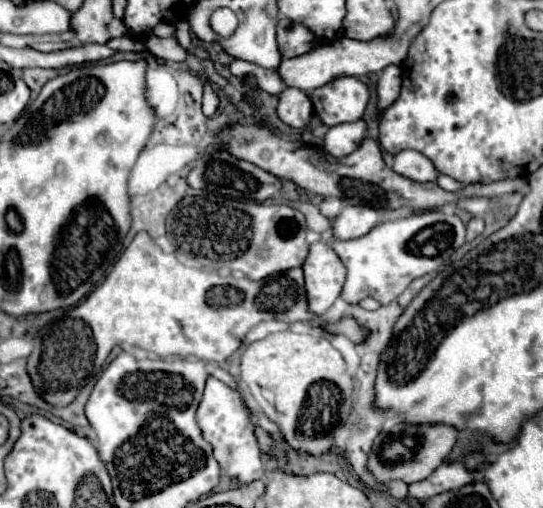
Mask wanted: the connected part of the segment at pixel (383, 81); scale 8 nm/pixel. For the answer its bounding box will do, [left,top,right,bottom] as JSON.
[378,66,402,112]

